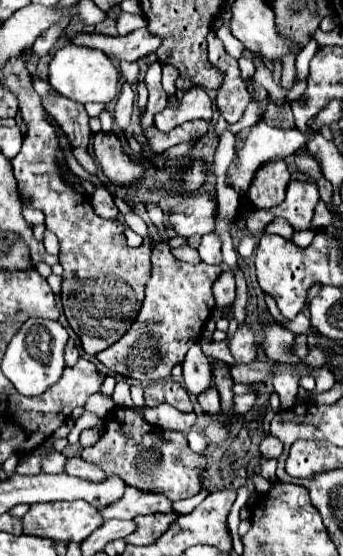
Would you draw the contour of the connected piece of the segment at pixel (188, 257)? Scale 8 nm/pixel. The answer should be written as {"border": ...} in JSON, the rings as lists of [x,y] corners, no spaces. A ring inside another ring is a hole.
{"border":[[[181,247],[181,248],[172,248],[172,253],[177,258],[186,261],[190,264],[196,265],[202,260],[199,256],[199,253],[196,249],[190,247]]]}

